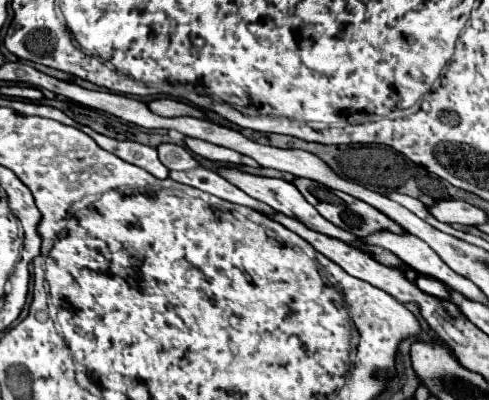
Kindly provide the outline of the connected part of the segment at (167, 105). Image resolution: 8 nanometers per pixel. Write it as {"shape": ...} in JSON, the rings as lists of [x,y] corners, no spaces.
{"shape":[[[155,98],[147,104],[151,108],[151,112],[159,114],[159,116],[197,116],[197,118],[203,118],[203,112],[185,104],[185,102],[179,102],[179,100],[173,100],[173,98]]]}

